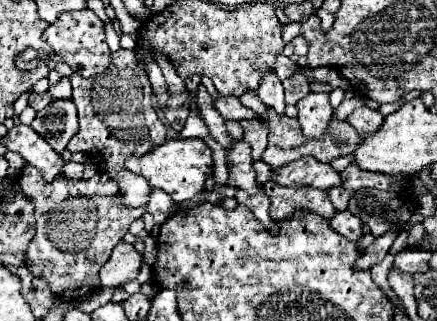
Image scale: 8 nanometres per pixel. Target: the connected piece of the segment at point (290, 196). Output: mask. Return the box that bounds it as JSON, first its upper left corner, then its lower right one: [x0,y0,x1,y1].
[263,181,337,221]

